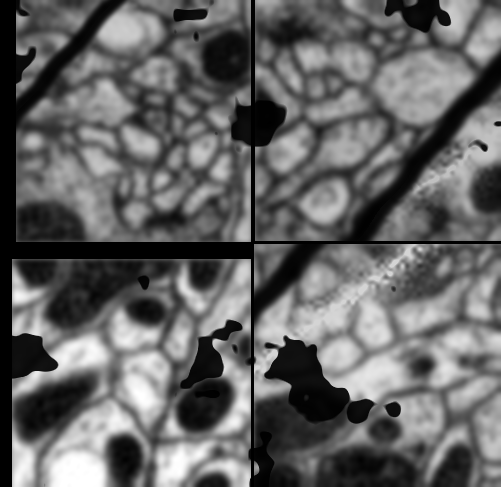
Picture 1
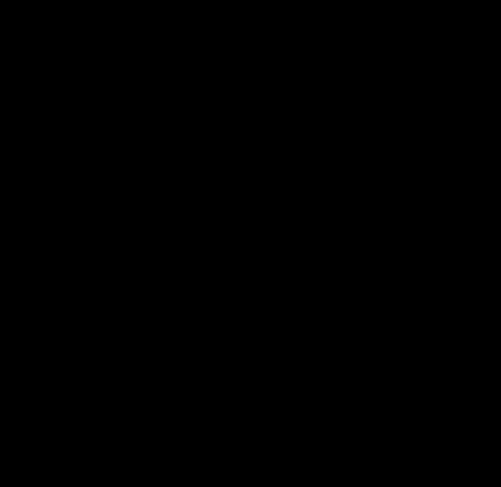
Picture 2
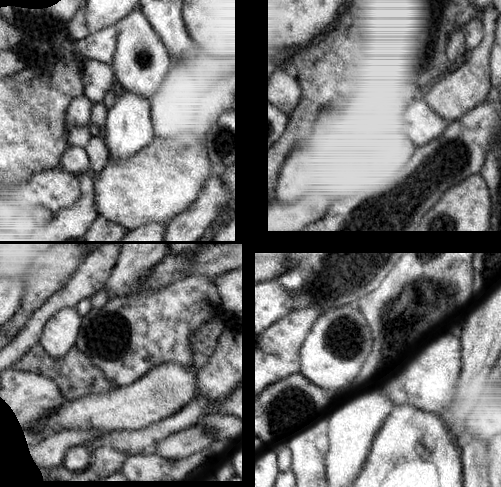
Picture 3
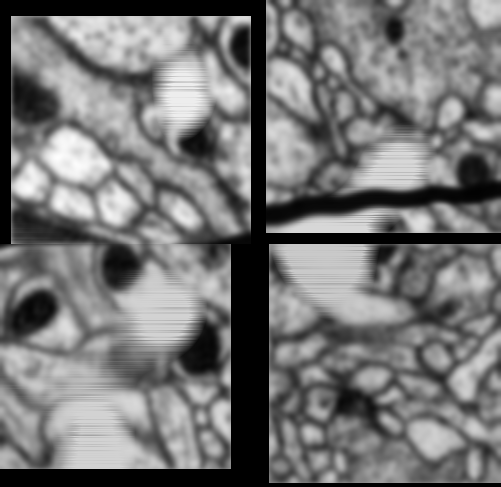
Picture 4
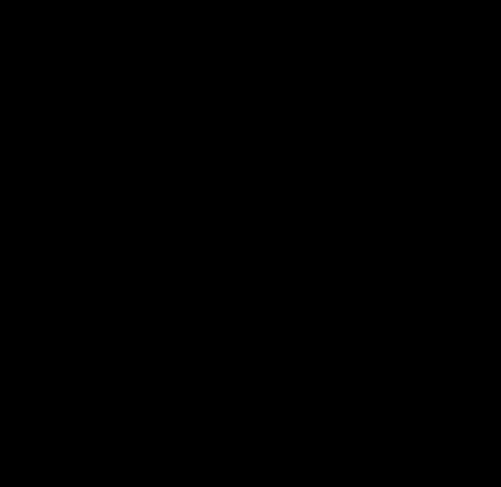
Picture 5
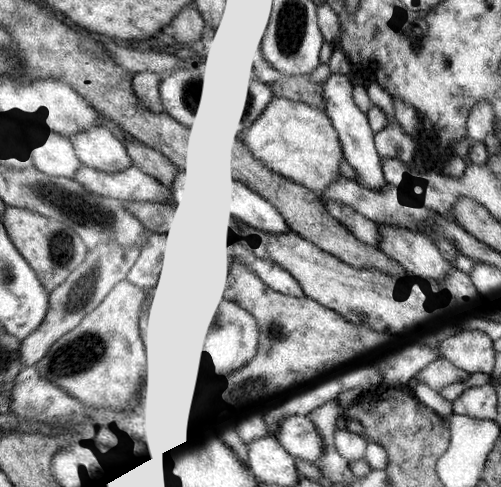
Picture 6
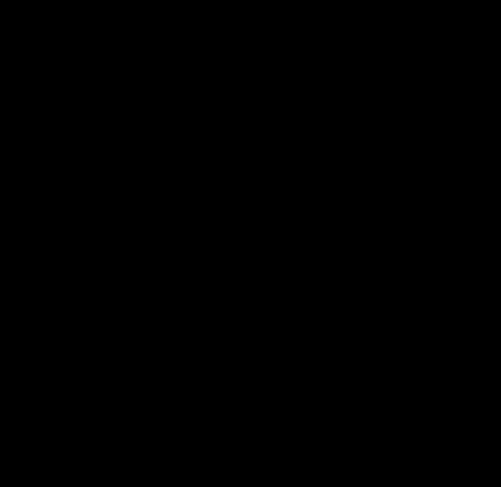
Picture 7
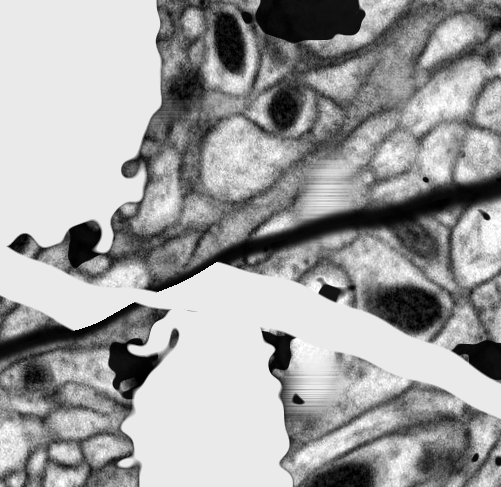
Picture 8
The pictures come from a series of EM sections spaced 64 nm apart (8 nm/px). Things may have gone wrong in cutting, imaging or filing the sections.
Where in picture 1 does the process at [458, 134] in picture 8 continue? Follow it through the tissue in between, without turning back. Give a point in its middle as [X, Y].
[343, 353]

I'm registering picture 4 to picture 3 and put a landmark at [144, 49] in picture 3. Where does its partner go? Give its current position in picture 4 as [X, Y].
[243, 37]

